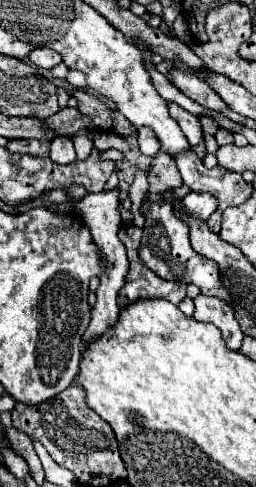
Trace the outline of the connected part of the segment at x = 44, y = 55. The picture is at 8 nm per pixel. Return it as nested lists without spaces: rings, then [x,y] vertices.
[[[37,47],[35,51],[31,51],[29,61],[41,69],[53,69],[61,63],[61,55],[49,47]]]

